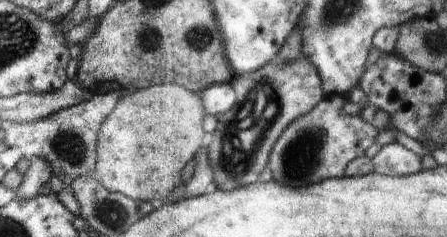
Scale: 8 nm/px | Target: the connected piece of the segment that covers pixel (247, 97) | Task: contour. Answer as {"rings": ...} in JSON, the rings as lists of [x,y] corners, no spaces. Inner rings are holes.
{"rings":[[[302,56],[290,65],[266,64],[250,75],[235,76],[230,81],[236,101],[224,115],[220,115],[216,131],[205,142],[218,190],[234,191],[258,182],[280,133],[298,115],[306,115],[326,97],[321,77],[310,59]]]}

